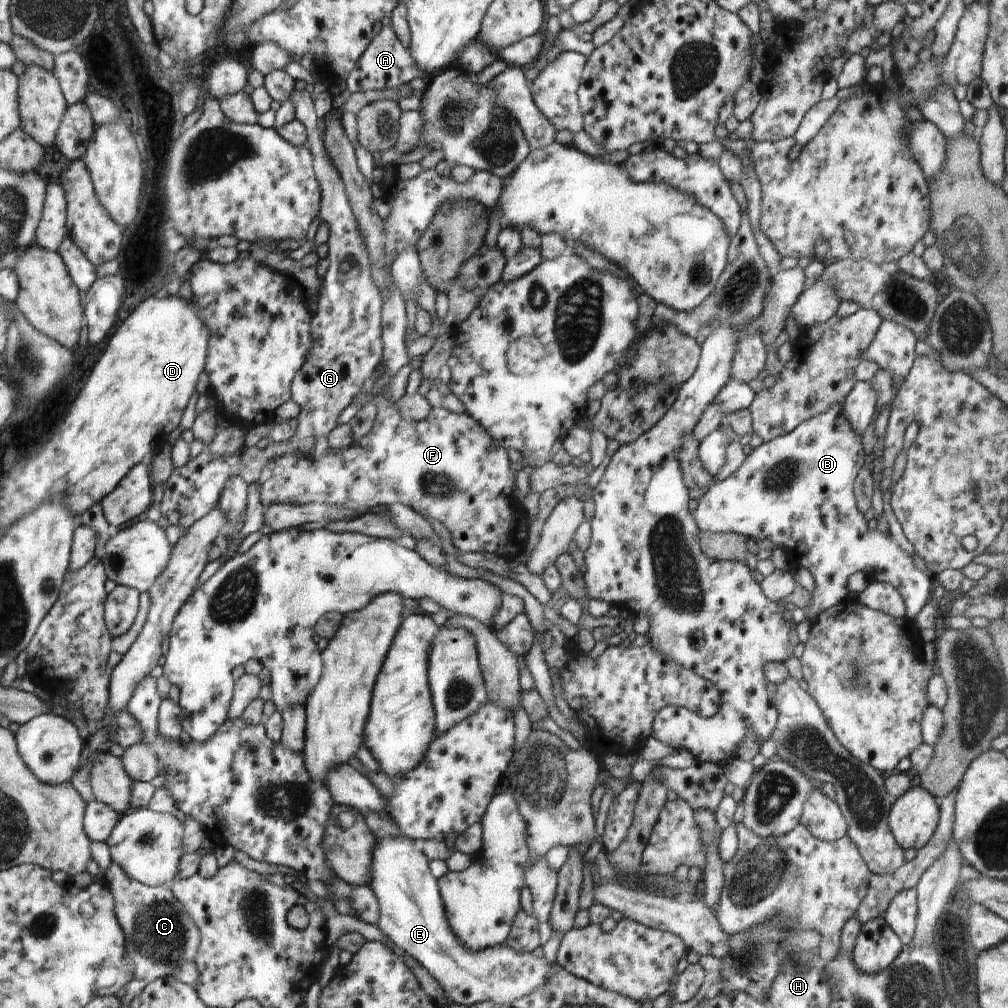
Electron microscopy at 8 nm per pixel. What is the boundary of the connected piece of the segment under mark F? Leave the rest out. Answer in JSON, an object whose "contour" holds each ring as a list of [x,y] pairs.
{"contour":[[[382,394],[376,396],[378,415],[374,426],[354,446],[338,450],[328,448],[322,456],[314,456],[312,451],[270,460],[256,482],[264,508],[270,504],[336,504],[362,515],[401,503],[414,511],[421,511],[424,519],[432,518],[443,524],[459,551],[486,552],[506,560],[519,559],[526,553],[530,524],[513,496],[517,474],[510,466],[506,449],[496,446],[492,436],[468,414],[454,414],[441,407],[432,408],[422,421],[404,421],[396,403]]]}

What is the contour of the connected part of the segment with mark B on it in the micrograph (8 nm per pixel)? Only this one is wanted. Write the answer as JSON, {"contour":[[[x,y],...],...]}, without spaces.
{"contour":[[[834,404],[834,406],[830,406],[826,412],[822,412],[822,414],[818,414],[818,416],[814,416],[813,418],[810,418],[810,420],[802,422],[800,426],[795,430],[792,430],[788,435],[780,436],[770,442],[764,442],[763,444],[760,444],[758,448],[754,448],[752,452],[746,456],[746,460],[742,462],[742,466],[740,466],[734,474],[728,476],[726,480],[717,481],[713,486],[708,488],[708,492],[706,492],[702,498],[697,500],[698,506],[692,513],[692,517],[694,518],[700,532],[737,533],[744,534],[744,536],[748,536],[748,538],[755,541],[763,541],[765,539],[771,540],[774,544],[778,544],[778,546],[784,550],[784,556],[787,557],[788,564],[791,565],[791,571],[800,568],[808,569],[808,572],[812,574],[812,577],[814,577],[814,580],[816,581],[815,588],[811,592],[812,601],[810,602],[810,606],[805,609],[806,619],[811,622],[815,621],[822,612],[829,610],[832,606],[836,606],[836,604],[840,604],[840,602],[847,597],[851,597],[847,585],[848,578],[859,571],[868,574],[870,578],[875,581],[890,584],[890,586],[896,589],[904,600],[905,616],[910,618],[910,620],[914,620],[914,618],[916,618],[921,612],[922,608],[931,600],[935,578],[927,571],[922,572],[916,568],[912,556],[906,554],[906,552],[901,549],[902,547],[893,539],[890,532],[884,534],[877,529],[869,529],[868,521],[866,521],[864,514],[858,510],[858,504],[855,500],[855,495],[853,494],[853,484],[856,482],[856,478],[860,473],[864,462],[865,454],[863,452],[863,445],[861,444],[861,436],[856,434],[856,432],[850,428],[850,424],[848,424],[848,420],[846,420],[843,414],[843,404]]]}

